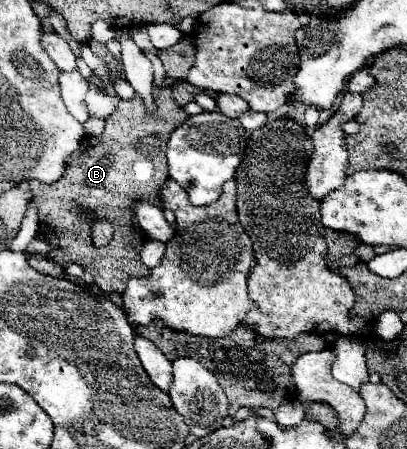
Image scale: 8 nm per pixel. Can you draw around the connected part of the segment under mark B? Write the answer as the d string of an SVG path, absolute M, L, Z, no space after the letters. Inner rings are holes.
M182 38L174 48L164 50L160 54L160 60L166 68L166 86L160 94L154 94L158 104L156 114L146 114L140 96L136 96L132 102L118 104L118 110L112 114L112 118L106 120L102 136L84 136L80 148L70 154L70 158L66 160L66 174L60 178L60 182L54 182L50 186L44 186L40 182L30 184L32 202L36 202L40 216L38 234L40 240L50 246L48 258L52 258L64 270L70 264L84 266L86 272L94 276L96 284L100 284L100 290L106 294L122 294L130 276L146 276L150 272L150 268L140 262L144 230L140 230L132 206L136 202L148 202L156 208L162 208L160 190L168 180L166 142L170 138L170 132L176 130L186 118L184 110L174 102L170 88L176 80L186 80L186 72L194 64L192 38ZM82 210L88 210L90 216L79 216ZM92 214L96 214L100 222L110 222L116 228L116 238L112 238L108 246L98 250L96 246L92 246Z

